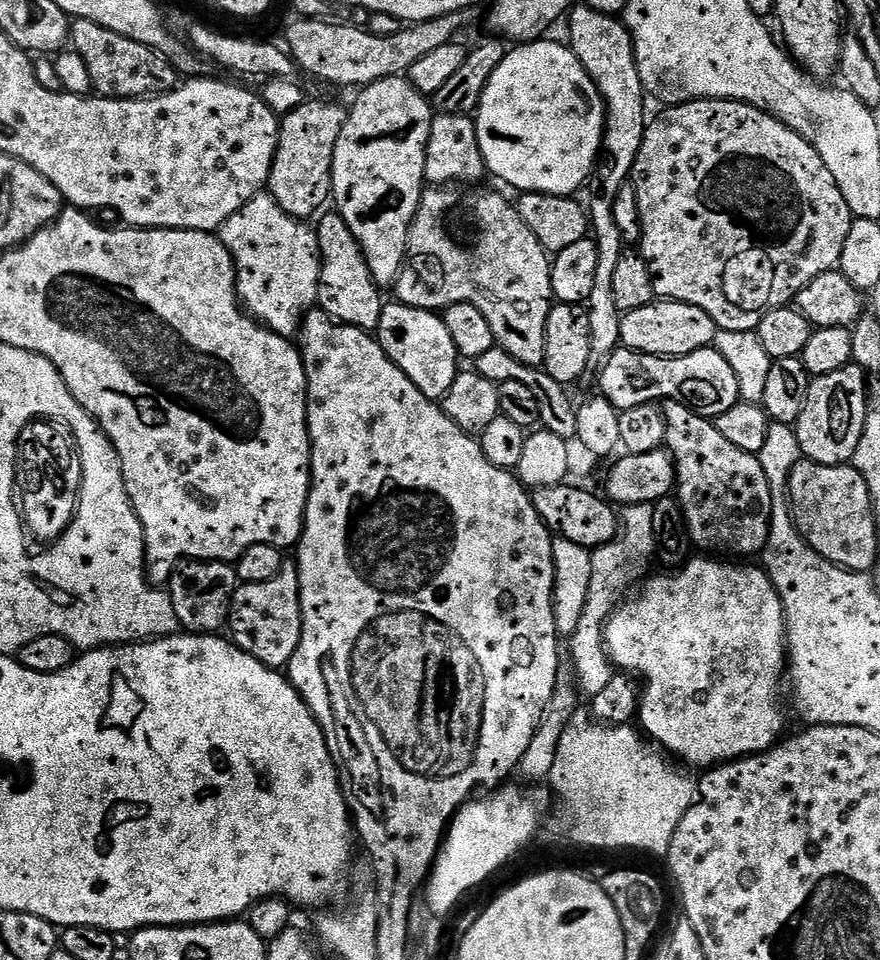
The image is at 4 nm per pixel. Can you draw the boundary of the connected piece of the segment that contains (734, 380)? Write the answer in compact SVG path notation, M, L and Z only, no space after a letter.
M621 346L603 361L601 368L604 369L600 372L599 395L608 399L619 413L634 406L677 400L700 416L715 418L742 400L740 382L730 362L712 346L685 356L651 356Z

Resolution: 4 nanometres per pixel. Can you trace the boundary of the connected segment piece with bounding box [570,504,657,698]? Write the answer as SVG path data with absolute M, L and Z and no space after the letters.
M654 504L627 505L620 516L620 530L616 539L600 548L591 549L591 555L593 569L590 573L589 596L582 609L578 628L570 635L574 680L577 685L580 683L581 690L588 698L598 695L614 674L614 665L608 658L608 648L604 644L604 628L625 597L649 575L648 563L657 555Z

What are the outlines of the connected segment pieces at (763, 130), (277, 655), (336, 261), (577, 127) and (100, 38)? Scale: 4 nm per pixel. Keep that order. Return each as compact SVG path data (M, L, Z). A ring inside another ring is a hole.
M688 98L683 102L676 102L673 108L665 110L661 116L656 116L647 121L644 129L644 137L642 138L642 146L636 155L636 161L632 167L630 177L630 187L636 193L638 198L638 214L640 215L640 238L638 241L638 251L644 260L650 266L650 278L654 282L654 290L657 297L661 300L677 300L683 304L690 306L698 306L698 310L702 310L712 321L716 323L719 331L732 332L756 332L759 329L762 318L766 318L766 314L770 314L770 310L782 308L791 305L798 293L802 291L814 278L818 278L818 274L826 274L833 271L839 265L840 255L842 254L842 246L846 246L846 234L850 234L850 226L853 222L852 211L850 206L846 206L846 198L842 198L842 190L838 190L838 182L834 182L834 174L830 174L830 170L826 170L826 162L822 162L822 158L818 154L818 150L812 141L805 138L797 129L789 126L783 119L777 118L771 112L764 108L755 108L752 104L746 104L743 100L706 100L703 98Z
M285 559L282 570L274 574L266 582L240 584L232 596L232 605L228 611L227 627L232 628L230 639L246 654L258 658L268 668L287 669L290 658L294 658L294 650L298 650L298 642L302 642L302 606L300 605L300 575L296 569L295 559Z
M328 211L319 217L320 225L315 225L314 228L316 241L320 247L319 311L326 313L339 324L349 324L361 328L364 332L372 332L382 318L385 297L380 297L382 289L374 282L370 266L366 266L366 258L354 234L350 234L350 226L346 226L339 212Z
M541 38L513 47L506 54L506 58L502 58L502 66L498 66L498 70L494 70L494 74L490 74L490 82L486 86L486 90L480 99L480 104L474 113L476 129L478 130L478 146L482 150L485 169L491 175L493 172L502 183L509 184L512 188L517 188L517 193L541 192L542 194L554 194L555 196L572 196L576 194L579 188L581 191L587 185L602 151L604 117L606 115L604 99L598 94L594 82L586 74L582 62L578 62L578 58L572 53L571 47L567 43L555 44L554 41L548 39Z
M72 20L70 44L82 58L82 62L86 62L86 70L90 70L90 82L97 97L105 100L139 100L149 96L162 96L177 87L177 70L162 53L154 51L150 46L142 46L142 42L134 42L122 34L114 34L114 30L106 30L106 26L98 26L89 20Z

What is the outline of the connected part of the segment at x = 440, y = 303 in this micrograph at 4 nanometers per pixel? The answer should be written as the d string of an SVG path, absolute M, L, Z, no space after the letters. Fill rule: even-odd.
M459 182L425 187L416 211L416 217L413 218L408 231L408 253L404 259L404 267L400 269L400 276L394 285L395 299L401 304L410 305L411 308L429 310L443 310L455 304L478 306L478 310L482 310L482 318L486 318L486 322L490 322L490 330L494 334L497 345L507 350L514 358L518 358L518 362L539 368L546 358L546 322L554 303L550 256L549 253L544 251L544 247L538 242L538 238L534 238L530 226L526 226L526 222L522 222L519 207L513 201L511 204L506 197L499 196L496 192L483 192L482 189L483 187L480 186L469 186Z

